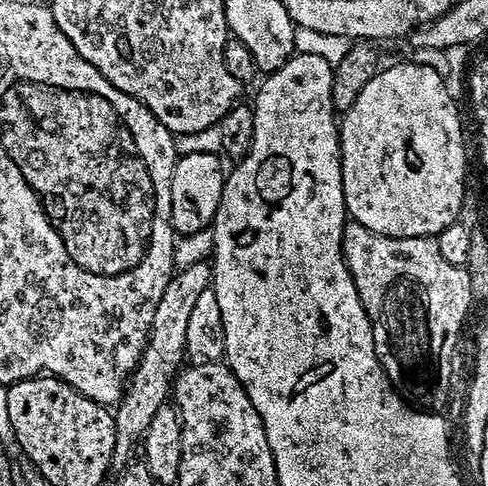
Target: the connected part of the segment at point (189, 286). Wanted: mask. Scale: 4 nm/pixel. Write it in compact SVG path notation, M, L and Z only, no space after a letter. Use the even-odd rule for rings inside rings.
M201 261L172 273L169 284L165 284L165 292L161 292L161 301L157 304L157 312L153 312L153 324L149 331L147 346L139 358L139 364L131 372L130 379L123 391L121 401L114 407L115 415L115 458L121 460L131 450L131 445L138 443L147 433L153 416L157 416L157 408L168 401L173 390L173 383L184 365L183 358L187 354L187 333L189 332L189 316L201 292L212 289L213 266L210 261Z

